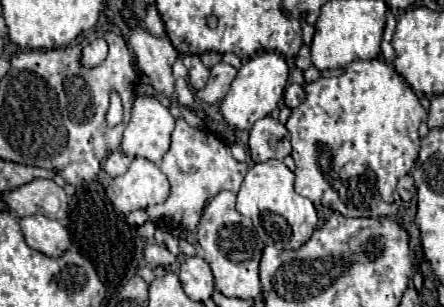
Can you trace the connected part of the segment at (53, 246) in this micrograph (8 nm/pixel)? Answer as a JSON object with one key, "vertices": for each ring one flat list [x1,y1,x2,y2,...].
{"vertices":[[42,214,22,218,20,228,26,238,26,244,46,256,58,258,70,248,68,230,60,222,50,220]]}

